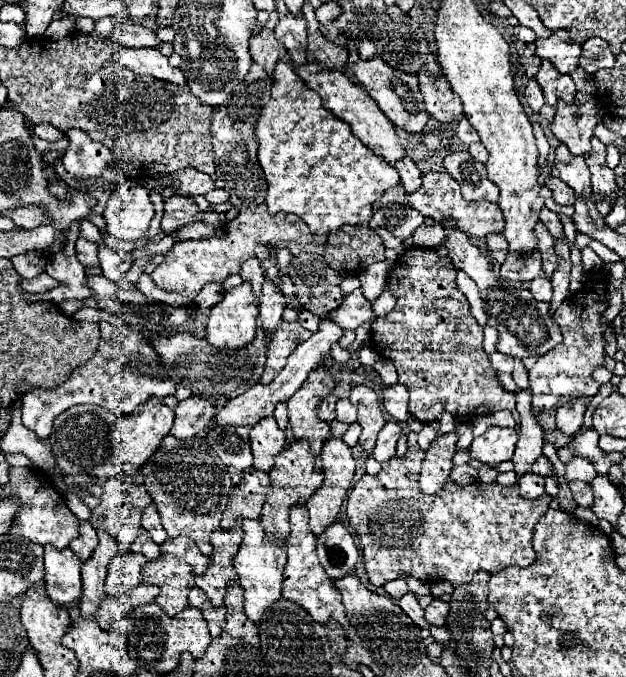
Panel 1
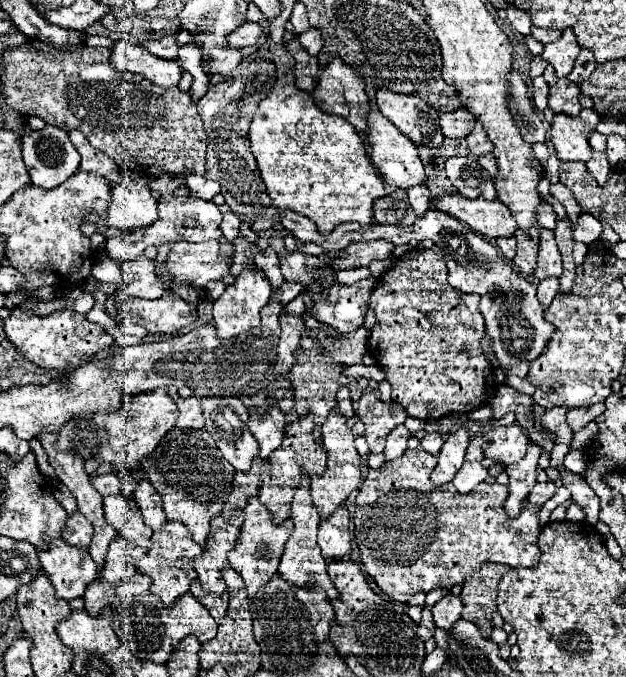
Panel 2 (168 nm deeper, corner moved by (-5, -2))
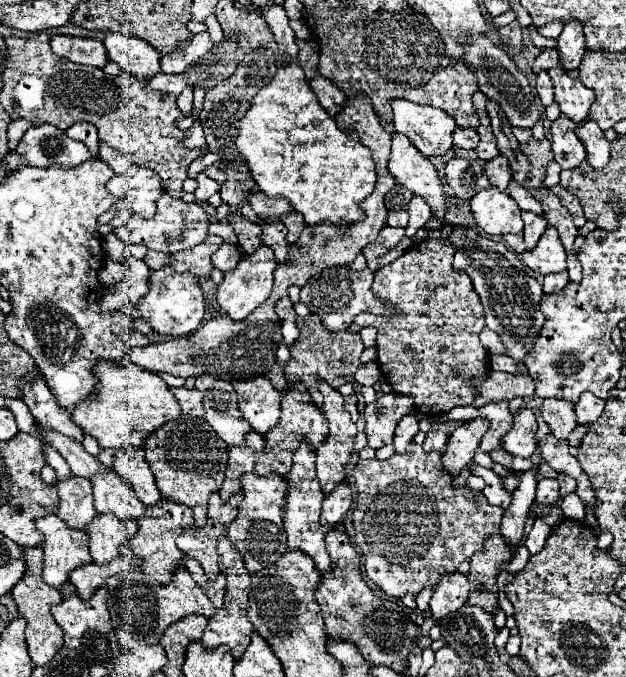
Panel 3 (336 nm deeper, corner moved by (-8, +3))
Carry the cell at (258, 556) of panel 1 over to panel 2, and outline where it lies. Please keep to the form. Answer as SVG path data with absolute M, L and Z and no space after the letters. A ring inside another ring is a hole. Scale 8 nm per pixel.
M257 495L247 499L243 513L245 513L245 521L241 525L235 547L227 553L227 559L229 559L231 567L243 577L243 581L247 585L247 593L255 595L275 573L278 573L283 547L293 531L293 521L287 519L287 521L275 523L273 515L269 515L269 509L265 509L265 505L261 505Z

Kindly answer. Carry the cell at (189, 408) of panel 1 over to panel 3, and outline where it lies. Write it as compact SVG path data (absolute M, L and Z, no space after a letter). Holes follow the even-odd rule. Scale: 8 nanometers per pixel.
M172 388L174 396L180 402L182 414L194 416L194 418L202 418L204 416L204 408L202 408L202 392L200 390L188 390L188 388Z

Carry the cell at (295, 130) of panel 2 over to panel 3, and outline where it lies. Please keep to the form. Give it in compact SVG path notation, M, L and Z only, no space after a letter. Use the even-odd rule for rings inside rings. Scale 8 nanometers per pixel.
M296 60L288 66L278 68L268 86L264 86L252 100L250 110L238 124L236 146L246 158L250 172L258 188L268 198L286 198L304 216L306 224L320 224L330 220L338 222L360 222L364 220L364 210L360 202L374 192L376 172L372 168L372 158L368 148L360 144L356 132L344 132L336 126L334 118L320 106L318 98L312 94L308 80Z

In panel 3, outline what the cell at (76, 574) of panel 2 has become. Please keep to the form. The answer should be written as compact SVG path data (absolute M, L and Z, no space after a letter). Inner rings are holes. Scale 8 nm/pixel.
M48 514L36 522L36 528L44 534L44 582L62 588L70 582L70 572L78 566L92 564L88 534L68 528L56 514Z

